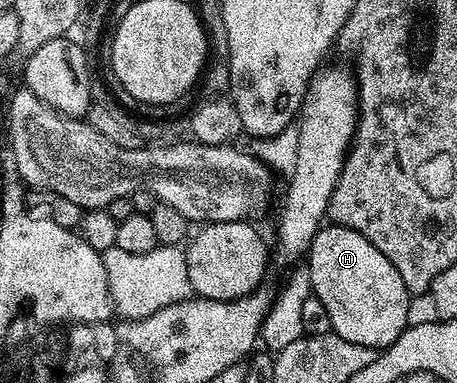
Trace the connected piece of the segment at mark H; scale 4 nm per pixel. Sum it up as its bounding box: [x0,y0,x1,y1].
[307,224,411,348]

